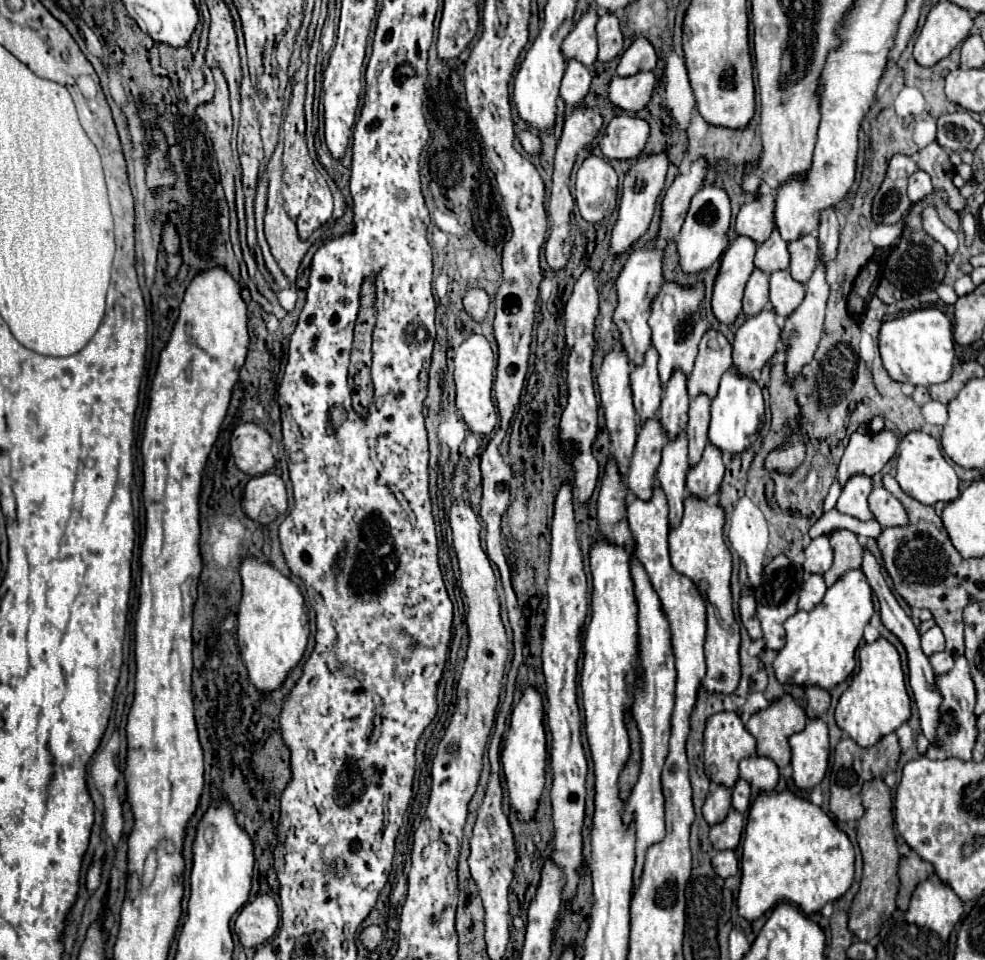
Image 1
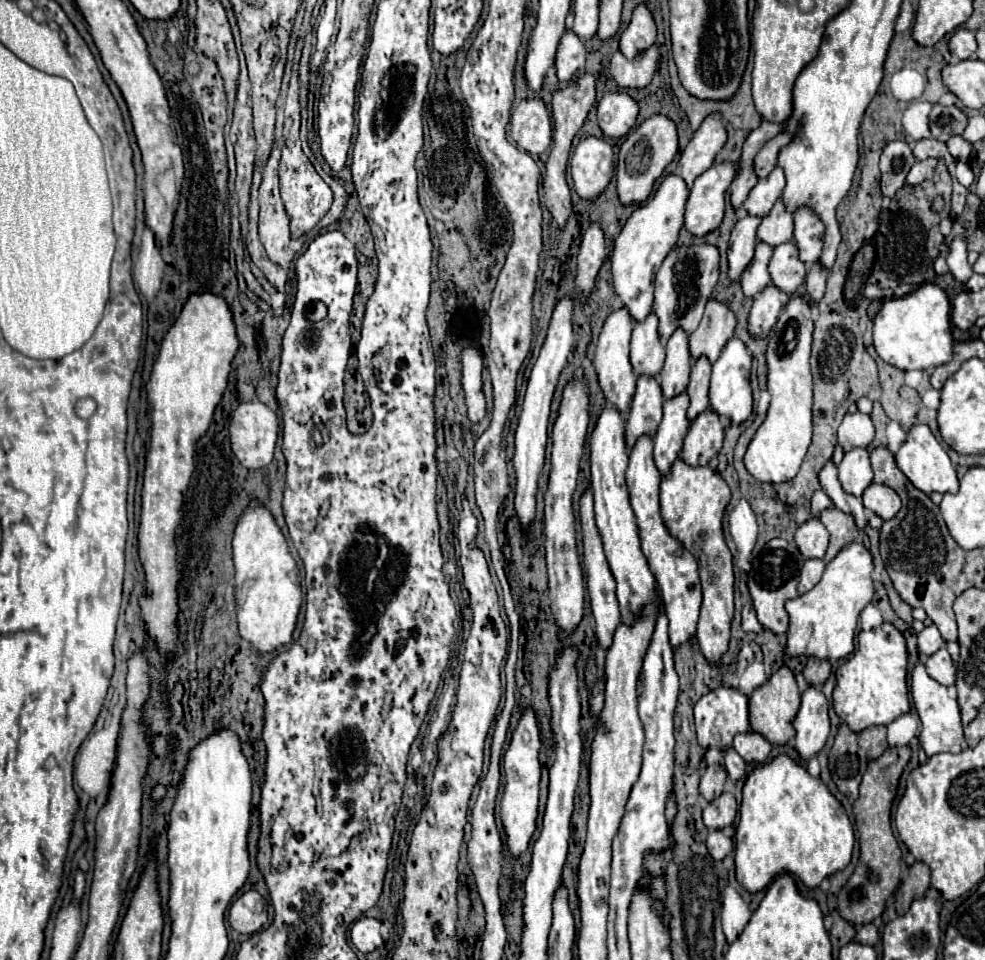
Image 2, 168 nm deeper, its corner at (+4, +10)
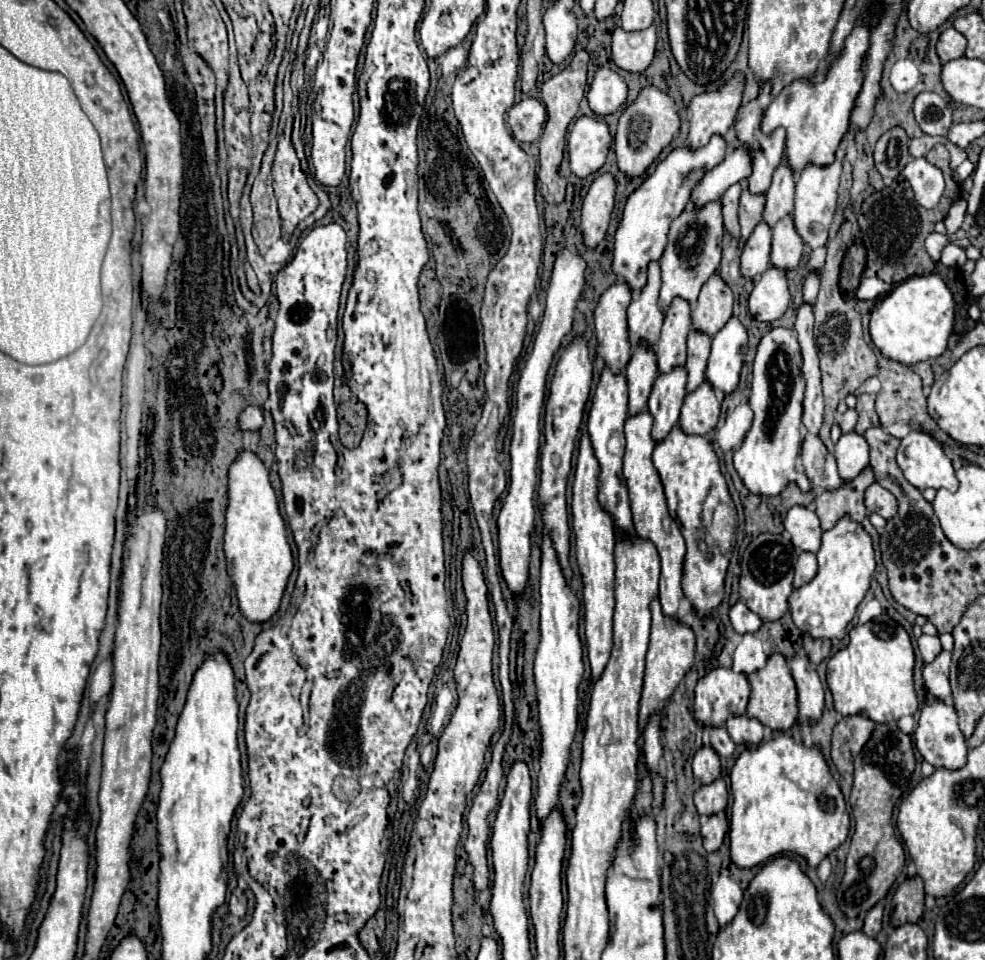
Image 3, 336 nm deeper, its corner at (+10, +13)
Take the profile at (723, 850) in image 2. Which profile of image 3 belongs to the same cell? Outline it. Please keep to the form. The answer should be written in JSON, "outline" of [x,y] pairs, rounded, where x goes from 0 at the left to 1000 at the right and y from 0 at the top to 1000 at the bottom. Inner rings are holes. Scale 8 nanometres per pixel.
{"outline":[[[734,846],[720,850],[720,854],[712,860],[714,881],[716,881],[718,888],[726,888],[734,879],[738,863],[740,863],[740,858],[738,858],[738,852],[736,852]]]}

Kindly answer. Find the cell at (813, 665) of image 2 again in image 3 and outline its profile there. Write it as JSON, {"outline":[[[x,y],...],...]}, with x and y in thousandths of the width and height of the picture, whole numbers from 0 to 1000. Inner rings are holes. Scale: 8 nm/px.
{"outline":[[[815,660],[815,675],[821,683],[821,688],[825,692],[831,692],[834,688],[838,688],[844,679],[844,667],[834,667],[834,665],[825,665],[821,660]]]}

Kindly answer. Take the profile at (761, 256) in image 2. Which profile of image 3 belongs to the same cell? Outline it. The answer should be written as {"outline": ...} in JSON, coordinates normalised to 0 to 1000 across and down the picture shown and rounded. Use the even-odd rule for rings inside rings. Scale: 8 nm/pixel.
{"outline":[[[771,231],[760,250],[756,252],[752,265],[754,288],[766,292],[771,285],[775,285],[777,279],[781,279],[783,275],[781,265],[783,265],[783,238],[779,235],[779,231]]]}

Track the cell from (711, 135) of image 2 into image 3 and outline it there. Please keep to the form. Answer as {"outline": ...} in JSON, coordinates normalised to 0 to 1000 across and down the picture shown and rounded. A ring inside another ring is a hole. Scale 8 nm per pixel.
{"outline":[[[744,77],[734,90],[708,98],[699,108],[702,138],[699,152],[712,154],[724,140],[736,142],[742,133],[748,113],[752,110],[752,98],[756,94],[756,79]]]}

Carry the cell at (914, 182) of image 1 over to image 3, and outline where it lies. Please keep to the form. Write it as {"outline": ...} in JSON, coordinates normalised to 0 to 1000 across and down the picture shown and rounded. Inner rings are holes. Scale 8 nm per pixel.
{"outline":[[[927,165],[917,175],[915,181],[925,192],[927,200],[929,200],[929,208],[937,217],[949,217],[951,215],[951,210],[957,202],[957,196],[959,196],[957,179],[951,173],[943,171],[939,165]]]}

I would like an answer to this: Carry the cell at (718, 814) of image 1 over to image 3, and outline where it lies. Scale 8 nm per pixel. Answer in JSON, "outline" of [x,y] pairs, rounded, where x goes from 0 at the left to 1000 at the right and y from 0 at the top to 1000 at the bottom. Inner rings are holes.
{"outline":[[[712,777],[704,788],[704,806],[712,813],[712,817],[722,817],[732,808],[730,788],[722,777]]]}

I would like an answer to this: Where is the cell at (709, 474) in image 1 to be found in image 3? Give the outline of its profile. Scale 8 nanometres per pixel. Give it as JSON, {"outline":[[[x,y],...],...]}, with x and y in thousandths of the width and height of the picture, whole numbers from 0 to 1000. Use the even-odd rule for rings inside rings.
{"outline":[[[716,396],[708,406],[695,413],[689,444],[699,452],[718,452],[726,446],[730,435],[730,417],[724,402]]]}

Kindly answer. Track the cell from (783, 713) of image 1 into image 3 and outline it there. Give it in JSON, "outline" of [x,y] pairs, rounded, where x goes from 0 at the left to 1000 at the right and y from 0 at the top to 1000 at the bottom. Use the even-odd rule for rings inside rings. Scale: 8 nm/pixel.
{"outline":[[[783,681],[773,698],[760,702],[760,713],[762,713],[762,725],[758,733],[760,748],[769,748],[775,756],[781,756],[783,760],[801,760],[809,752],[811,748],[809,717],[799,685],[795,681]]]}

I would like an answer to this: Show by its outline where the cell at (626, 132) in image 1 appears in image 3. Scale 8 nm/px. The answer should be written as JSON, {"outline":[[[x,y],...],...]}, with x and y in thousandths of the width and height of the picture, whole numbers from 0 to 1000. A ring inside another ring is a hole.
{"outline":[[[608,69],[598,90],[596,104],[604,119],[620,119],[637,104],[637,88],[624,73]]]}

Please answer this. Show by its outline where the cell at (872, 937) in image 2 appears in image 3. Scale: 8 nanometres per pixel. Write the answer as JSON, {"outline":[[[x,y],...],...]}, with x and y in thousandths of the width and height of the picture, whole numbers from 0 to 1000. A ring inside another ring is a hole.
{"outline":[[[892,940],[892,942],[888,942],[888,944],[882,948],[882,952],[880,952],[880,956],[878,956],[878,965],[876,965],[876,971],[878,971],[880,975],[886,975],[886,977],[888,977],[888,975],[894,971],[896,944],[898,944],[898,940]]]}

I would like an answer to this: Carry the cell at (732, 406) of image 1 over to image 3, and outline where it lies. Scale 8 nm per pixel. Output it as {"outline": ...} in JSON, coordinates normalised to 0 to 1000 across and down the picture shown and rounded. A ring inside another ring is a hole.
{"outline":[[[742,329],[738,338],[724,350],[722,358],[718,396],[724,400],[724,404],[732,406],[734,410],[742,410],[748,404],[756,360],[758,344],[748,329]]]}

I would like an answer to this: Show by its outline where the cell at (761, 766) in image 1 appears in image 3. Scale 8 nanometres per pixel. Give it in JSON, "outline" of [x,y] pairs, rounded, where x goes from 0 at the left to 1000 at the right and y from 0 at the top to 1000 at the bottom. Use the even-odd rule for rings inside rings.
{"outline":[[[742,746],[736,752],[736,758],[746,775],[769,777],[775,771],[775,754],[760,746]]]}

